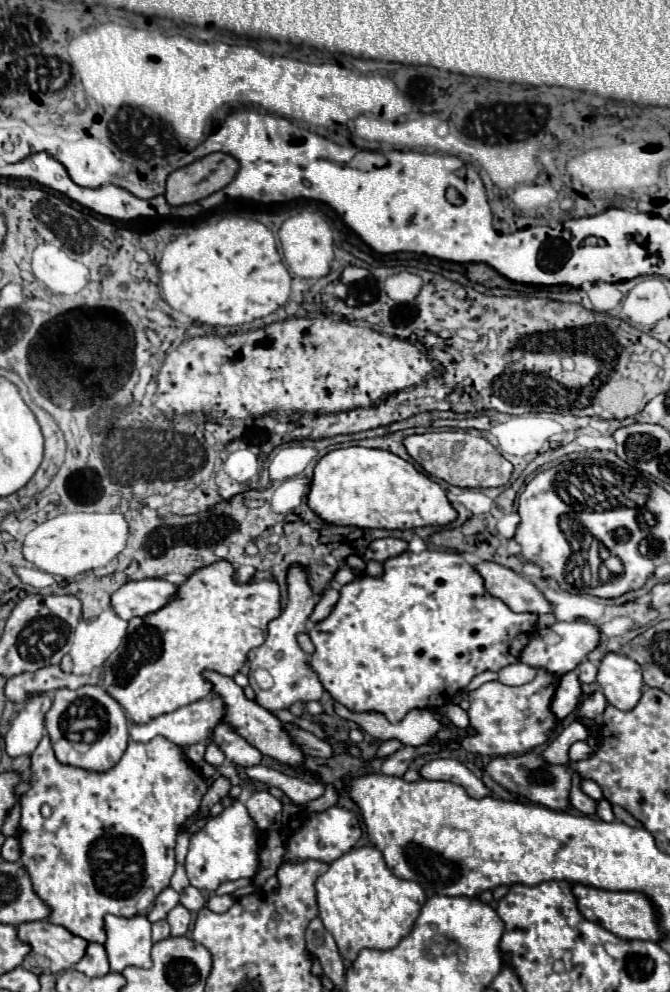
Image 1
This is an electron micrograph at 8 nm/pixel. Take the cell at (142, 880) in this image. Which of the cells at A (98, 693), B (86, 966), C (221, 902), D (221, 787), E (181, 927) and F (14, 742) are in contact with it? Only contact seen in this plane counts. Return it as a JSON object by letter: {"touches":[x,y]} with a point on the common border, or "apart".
{"A":{"touches":[82,767]},"B":{"touches":[96,942]},"C":"apart","D":{"touches":[203,796]},"E":"apart","F":{"touches":[37,744]}}

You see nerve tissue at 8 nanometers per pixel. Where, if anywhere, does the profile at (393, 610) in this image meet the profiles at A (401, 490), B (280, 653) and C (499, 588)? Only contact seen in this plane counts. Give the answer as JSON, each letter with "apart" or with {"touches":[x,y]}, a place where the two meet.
{"A":"apart","B":{"touches":[316,672]},"C":{"touches":[498,597]}}

